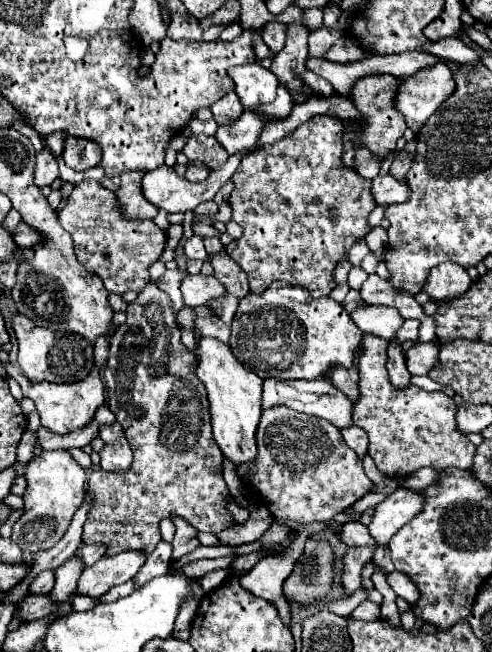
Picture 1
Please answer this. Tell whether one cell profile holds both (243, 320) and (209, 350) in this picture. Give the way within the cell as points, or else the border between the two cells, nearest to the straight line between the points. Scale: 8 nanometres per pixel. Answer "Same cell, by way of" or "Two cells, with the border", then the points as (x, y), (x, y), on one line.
Two cells, with the border (230, 346), (234, 357), (247, 370), (257, 373), (258, 377), (261, 377), (263, 380)

